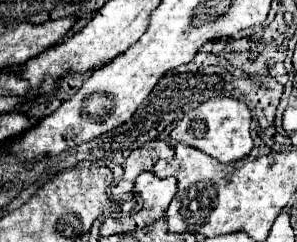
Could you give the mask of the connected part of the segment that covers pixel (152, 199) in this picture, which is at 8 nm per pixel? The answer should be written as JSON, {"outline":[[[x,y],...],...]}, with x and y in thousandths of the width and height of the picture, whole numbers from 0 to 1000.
{"outline":[[[488,711],[461,736],[455,785],[481,818],[481,860],[502,876],[515,909],[529,909],[556,884],[556,868],[569,860],[569,835],[582,826],[582,802],[596,785],[596,744],[535,736],[515,711]]]}

